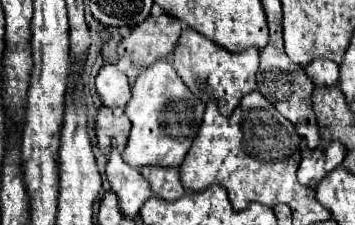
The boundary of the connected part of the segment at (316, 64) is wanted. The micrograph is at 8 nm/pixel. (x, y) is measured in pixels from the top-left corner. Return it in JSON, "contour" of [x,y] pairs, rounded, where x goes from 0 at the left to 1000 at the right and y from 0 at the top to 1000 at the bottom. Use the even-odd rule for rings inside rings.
{"contour":[[[882,262],[859,298],[859,316],[887,378],[927,387],[927,378],[944,378],[955,360],[955,289],[944,271],[927,271],[927,262]]]}

